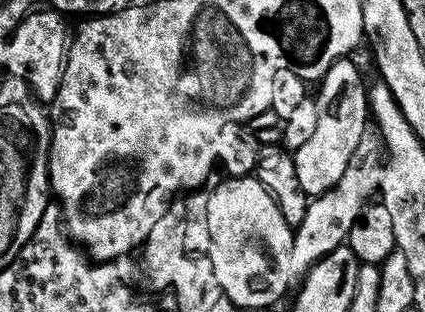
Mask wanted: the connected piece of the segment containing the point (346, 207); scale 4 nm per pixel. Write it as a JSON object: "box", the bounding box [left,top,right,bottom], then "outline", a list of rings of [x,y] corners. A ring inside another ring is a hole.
{"box":[290,140,383,276],"outline":[[[362,140],[357,145],[357,152],[349,162],[349,167],[343,176],[325,194],[318,194],[305,210],[301,223],[296,223],[293,232],[293,247],[291,248],[290,275],[301,276],[310,270],[324,254],[329,254],[339,248],[348,239],[355,220],[362,210],[370,205],[369,198],[378,193],[381,185],[381,171],[383,165],[382,155],[377,155],[378,143],[376,141]]]}

